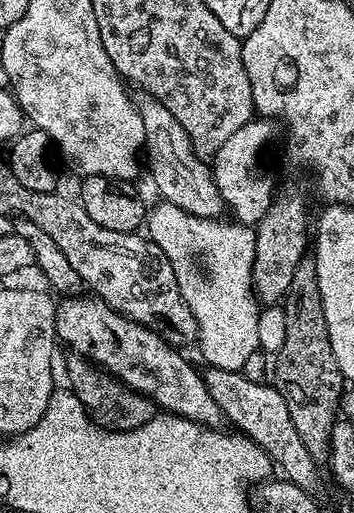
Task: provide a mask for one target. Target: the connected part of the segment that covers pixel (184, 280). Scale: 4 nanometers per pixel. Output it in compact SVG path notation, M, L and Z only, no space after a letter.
M158 201L145 218L147 236L163 252L173 266L181 288L182 298L188 304L191 313L198 324L196 334L197 346L201 348L204 363L225 371L242 371L249 356L258 353L259 339L257 320L260 305L252 288L253 256L256 252L256 238L252 227L242 226L236 222L225 225L220 219L197 217L175 204Z

